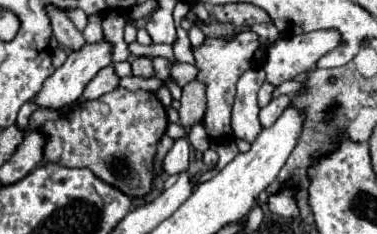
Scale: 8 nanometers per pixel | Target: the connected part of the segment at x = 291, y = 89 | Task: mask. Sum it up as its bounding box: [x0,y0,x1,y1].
[273,80,303,96]

